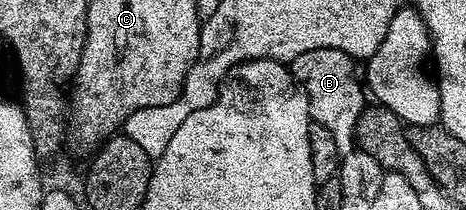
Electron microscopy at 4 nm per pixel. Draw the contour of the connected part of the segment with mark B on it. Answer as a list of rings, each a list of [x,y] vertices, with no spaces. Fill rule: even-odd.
[[[316,48],[305,51],[290,62],[290,72],[304,87],[308,97],[308,109],[310,120],[319,126],[327,128],[334,138],[335,149],[341,157],[354,152],[356,148],[356,127],[361,113],[366,108],[367,100],[362,84],[359,85],[359,75],[355,73],[354,58],[343,51],[334,48]]]

